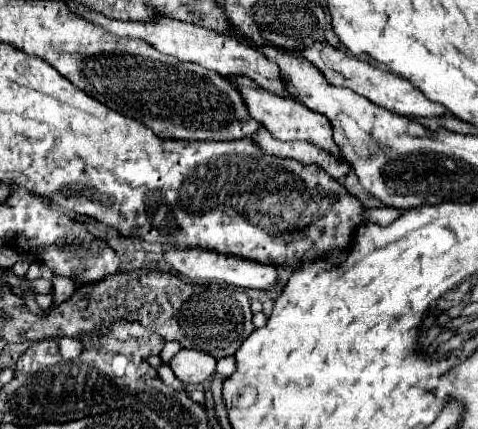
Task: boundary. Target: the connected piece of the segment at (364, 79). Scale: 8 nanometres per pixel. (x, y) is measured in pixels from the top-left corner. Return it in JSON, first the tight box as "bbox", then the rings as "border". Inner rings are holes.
{"bbox":[303,43,449,117],"border":[[[313,43],[303,51],[303,57],[307,57],[313,65],[317,65],[317,69],[321,69],[323,77],[331,83],[331,85],[341,85],[347,87],[351,91],[355,91],[361,97],[367,97],[371,103],[385,107],[393,113],[399,115],[415,115],[415,117],[445,117],[449,115],[449,111],[443,105],[437,105],[435,101],[429,101],[423,93],[417,93],[417,89],[413,89],[413,85],[409,85],[409,81],[401,81],[401,77],[393,77],[393,73],[385,67],[377,67],[371,65],[367,61],[361,61],[357,57],[349,57],[345,55],[345,51],[331,47],[327,43]]]}

